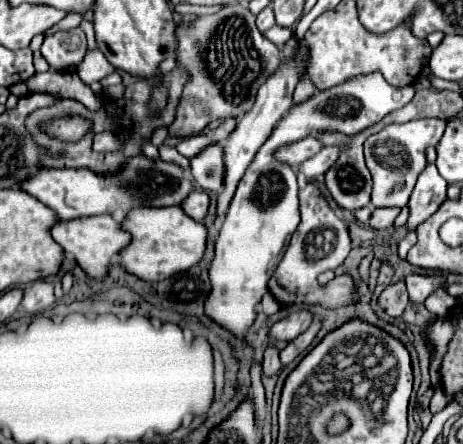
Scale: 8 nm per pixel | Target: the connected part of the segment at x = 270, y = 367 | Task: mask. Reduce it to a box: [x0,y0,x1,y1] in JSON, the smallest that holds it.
[262,344,280,376]

